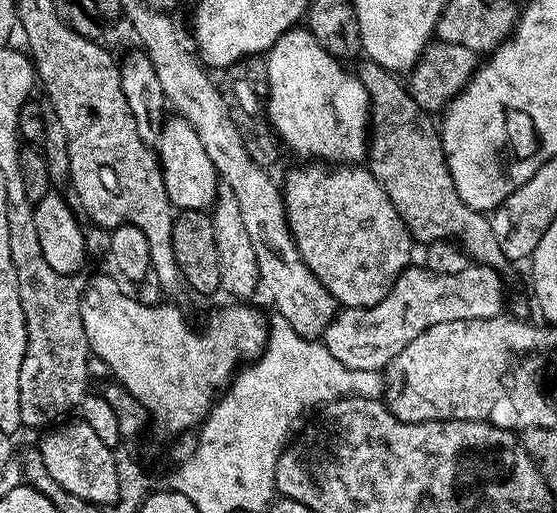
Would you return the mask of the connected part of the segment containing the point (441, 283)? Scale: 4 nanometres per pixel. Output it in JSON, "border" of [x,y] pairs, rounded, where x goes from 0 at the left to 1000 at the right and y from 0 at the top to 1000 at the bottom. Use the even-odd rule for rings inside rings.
{"border":[[[844,513],[838,526],[824,526],[824,534],[801,538],[785,538],[756,519],[736,519],[702,558],[695,581],[688,581],[688,589],[680,589],[671,600],[612,600],[605,618],[587,635],[580,669],[587,682],[594,682],[594,690],[601,690],[601,698],[609,698],[609,706],[616,706],[616,713],[630,721],[689,721],[706,704],[709,690],[716,690],[716,682],[731,674],[731,667],[752,659],[759,643],[788,635],[788,628],[831,628],[901,614],[907,561],[899,556],[899,544],[901,532],[865,515]]]}

